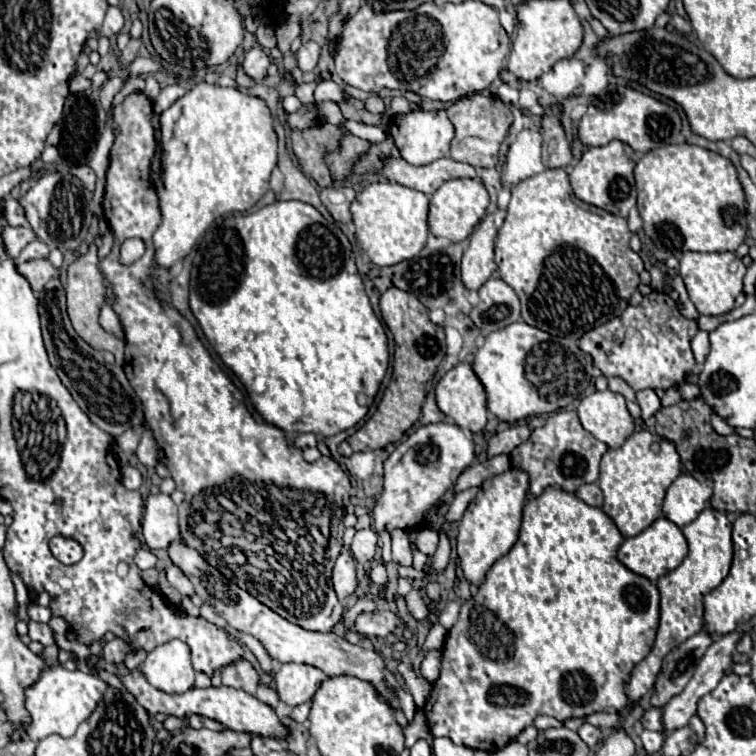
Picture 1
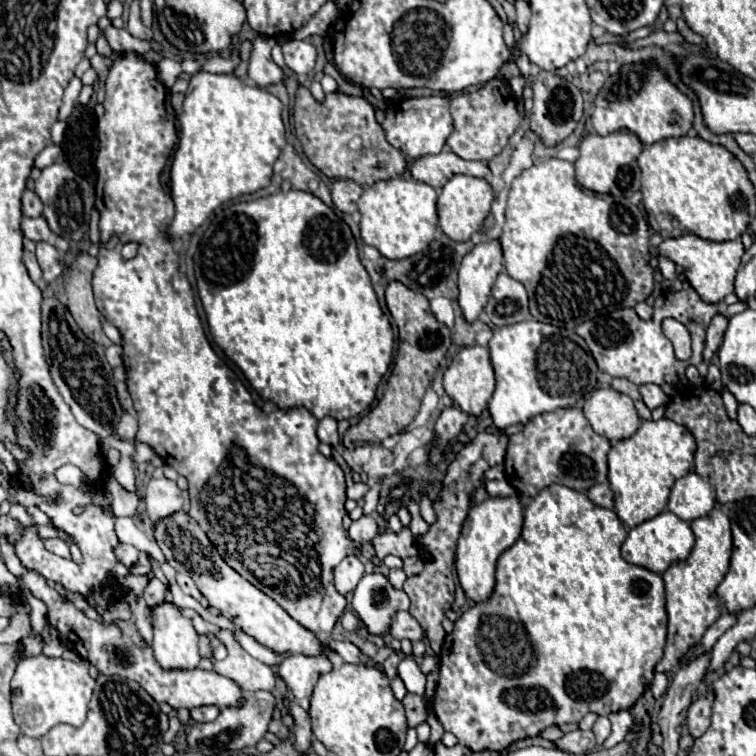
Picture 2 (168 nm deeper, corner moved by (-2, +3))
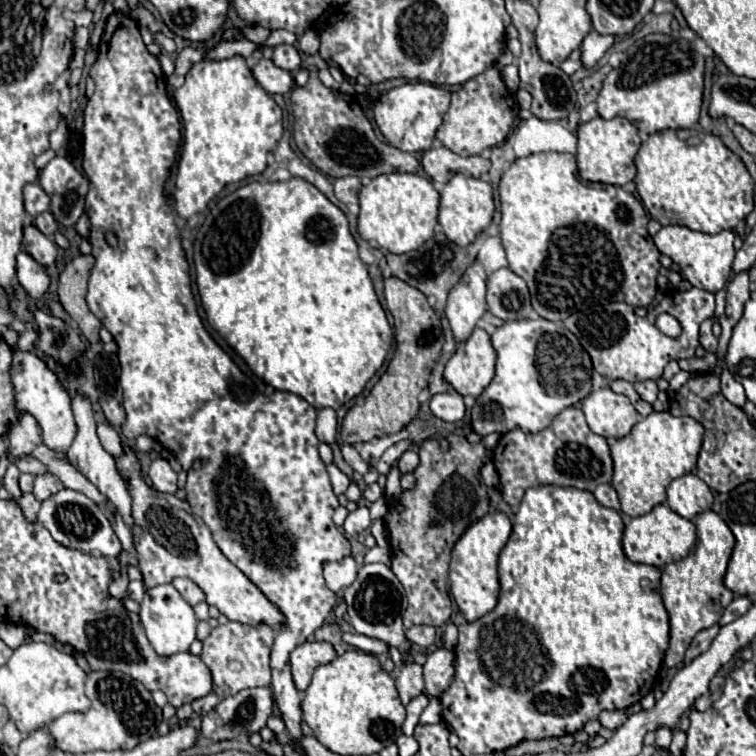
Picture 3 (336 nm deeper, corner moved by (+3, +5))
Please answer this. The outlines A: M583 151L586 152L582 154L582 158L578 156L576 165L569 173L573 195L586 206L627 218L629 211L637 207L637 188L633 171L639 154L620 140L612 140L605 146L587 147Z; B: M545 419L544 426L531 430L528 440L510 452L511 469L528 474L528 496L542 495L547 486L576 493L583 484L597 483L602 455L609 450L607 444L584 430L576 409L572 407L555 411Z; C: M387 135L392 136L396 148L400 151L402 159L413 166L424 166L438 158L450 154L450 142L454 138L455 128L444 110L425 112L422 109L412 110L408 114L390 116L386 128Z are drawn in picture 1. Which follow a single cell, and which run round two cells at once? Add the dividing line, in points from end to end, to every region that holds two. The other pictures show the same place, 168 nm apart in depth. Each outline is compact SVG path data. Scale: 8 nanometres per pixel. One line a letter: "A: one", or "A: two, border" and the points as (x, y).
A: one
B: one
C: one

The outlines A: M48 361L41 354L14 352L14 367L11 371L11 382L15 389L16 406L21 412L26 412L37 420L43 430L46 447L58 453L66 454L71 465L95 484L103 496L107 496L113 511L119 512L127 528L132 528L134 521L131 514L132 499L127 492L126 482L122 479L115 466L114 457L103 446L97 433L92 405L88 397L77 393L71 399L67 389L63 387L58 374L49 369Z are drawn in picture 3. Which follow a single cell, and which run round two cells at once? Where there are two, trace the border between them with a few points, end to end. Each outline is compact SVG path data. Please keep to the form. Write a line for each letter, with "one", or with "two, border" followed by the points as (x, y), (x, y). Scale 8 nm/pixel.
A: two, border (70, 398), (69, 404), (76, 426), (76, 433), (66, 453)

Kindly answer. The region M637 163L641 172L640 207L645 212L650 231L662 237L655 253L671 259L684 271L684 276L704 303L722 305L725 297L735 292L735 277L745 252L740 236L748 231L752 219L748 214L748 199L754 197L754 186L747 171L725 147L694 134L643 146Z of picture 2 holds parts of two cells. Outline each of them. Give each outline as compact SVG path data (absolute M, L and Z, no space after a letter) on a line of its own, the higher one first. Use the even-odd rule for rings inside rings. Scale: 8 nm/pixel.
M687 134L643 146L637 163L641 172L640 207L645 212L650 231L658 233L662 240L696 235L706 241L721 243L734 241L748 231L752 219L748 214L748 199L754 197L754 186L740 160L722 145L715 145L697 135Z
M696 235L662 240L661 245L655 250L656 254L664 255L671 259L678 269L681 268L700 299L711 305L722 305L725 297L735 292L735 277L744 252L745 247L740 238L715 243L715 241L706 241Z

